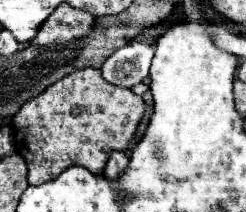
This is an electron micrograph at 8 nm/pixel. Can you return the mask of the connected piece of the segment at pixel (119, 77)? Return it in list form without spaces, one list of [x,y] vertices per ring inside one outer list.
[[[130,41],[114,51],[102,65],[102,77],[118,87],[134,87],[148,77],[154,49],[140,41]]]

